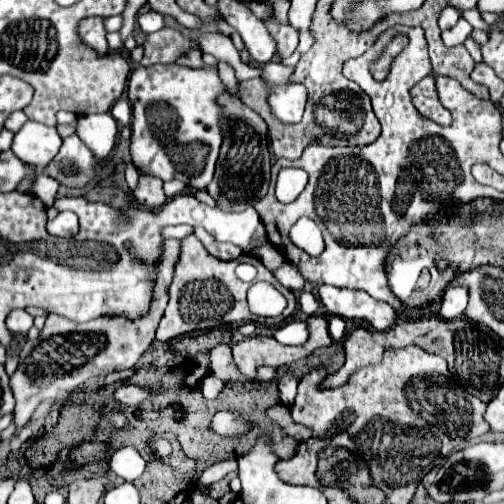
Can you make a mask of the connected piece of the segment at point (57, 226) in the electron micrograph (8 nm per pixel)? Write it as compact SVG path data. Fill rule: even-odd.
M59 212L55 216L55 220L47 222L47 232L53 236L75 236L79 232L79 222L77 222L77 214L73 212Z

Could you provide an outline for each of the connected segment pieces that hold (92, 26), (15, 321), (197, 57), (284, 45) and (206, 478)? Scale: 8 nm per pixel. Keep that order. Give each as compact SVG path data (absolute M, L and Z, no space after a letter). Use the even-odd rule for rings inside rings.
M93 16L93 18L85 18L79 22L79 38L83 44L87 44L89 48L93 48L99 56L107 54L107 40L105 40L105 28L103 28L103 18Z
M11 310L7 316L7 328L11 332L27 334L27 330L33 326L33 316L29 316L25 310Z
M189 50L185 56L177 58L179 66L187 66L187 68L203 68L203 60L201 60L201 52L199 50Z
M275 18L267 20L267 28L271 30L271 36L273 36L275 42L277 42L277 60L289 58L289 56L295 52L295 48L297 48L299 34L297 34L293 28L279 26L279 24L275 22Z
M236 457L229 458L229 460L221 460L221 462L215 462L213 466L209 466L201 478L197 480L199 484L213 484L217 480L221 480L223 476L231 474L231 472L238 471L238 461Z

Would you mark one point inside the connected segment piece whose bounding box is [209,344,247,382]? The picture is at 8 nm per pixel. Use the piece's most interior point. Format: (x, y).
(222, 365)

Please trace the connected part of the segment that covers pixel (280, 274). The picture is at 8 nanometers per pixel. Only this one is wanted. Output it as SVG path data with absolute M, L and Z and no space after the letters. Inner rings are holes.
M283 260L283 264L275 270L271 270L271 274L277 278L277 282L293 292L303 292L305 290L305 278L301 274L301 270L291 264L289 260Z

